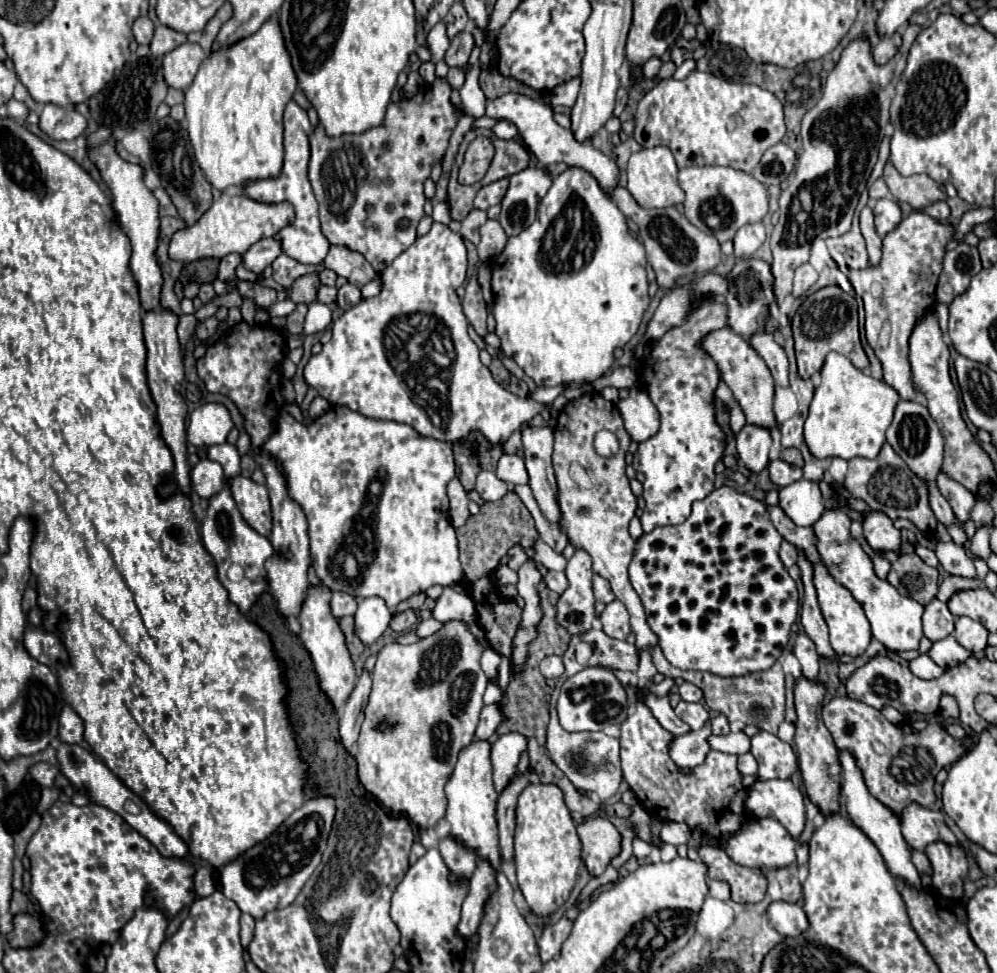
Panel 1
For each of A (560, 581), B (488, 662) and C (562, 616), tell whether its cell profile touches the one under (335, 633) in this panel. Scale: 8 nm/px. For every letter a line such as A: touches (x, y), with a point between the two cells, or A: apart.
A: apart
B: apart
C: apart

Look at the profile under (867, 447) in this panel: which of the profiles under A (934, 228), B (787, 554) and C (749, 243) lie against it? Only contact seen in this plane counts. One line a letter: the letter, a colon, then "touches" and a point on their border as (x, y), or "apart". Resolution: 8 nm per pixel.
A: touches (892, 388)
B: apart
C: apart

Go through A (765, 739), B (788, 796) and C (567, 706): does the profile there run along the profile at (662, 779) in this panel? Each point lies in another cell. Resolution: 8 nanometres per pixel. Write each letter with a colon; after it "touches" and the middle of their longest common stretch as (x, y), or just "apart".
A: touches (742, 783)
B: touches (744, 804)
C: touches (626, 717)

